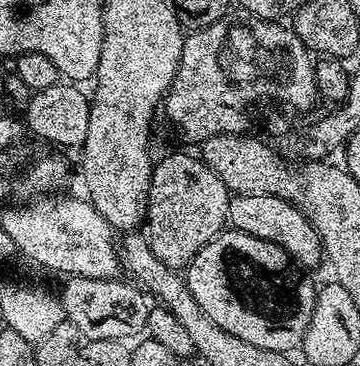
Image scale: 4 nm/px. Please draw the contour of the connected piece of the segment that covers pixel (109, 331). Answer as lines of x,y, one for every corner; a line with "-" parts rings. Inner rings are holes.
71,277
64,287
64,292
59,292
60,304
64,307
64,317
67,322
72,323
82,333
91,339
118,339
121,341
131,340
131,335
139,336
148,326
148,312
150,310
150,299
135,282
123,283
123,278
114,279
91,279
90,277

